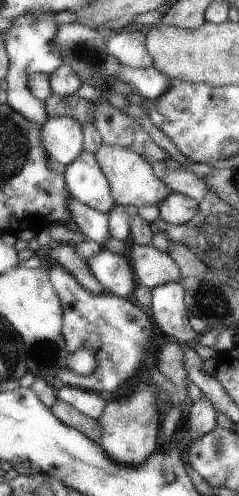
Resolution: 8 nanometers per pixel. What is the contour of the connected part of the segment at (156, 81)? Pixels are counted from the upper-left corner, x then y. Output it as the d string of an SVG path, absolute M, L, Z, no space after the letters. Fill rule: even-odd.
M126 65L119 71L116 77L111 77L109 83L120 79L131 84L136 89L136 94L140 94L147 99L157 99L166 92L166 86L170 84L168 78L162 71L156 70L153 66L145 69L136 69Z

